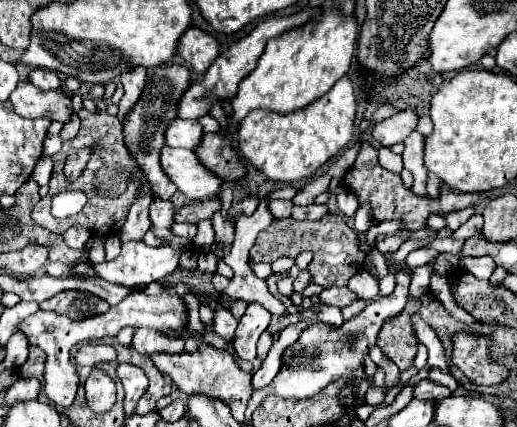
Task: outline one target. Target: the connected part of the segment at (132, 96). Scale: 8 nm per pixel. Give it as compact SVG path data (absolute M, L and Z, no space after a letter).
M133 67L133 71L125 71L125 75L121 75L121 83L125 87L125 95L119 103L119 113L117 113L119 119L123 119L137 103L145 87L145 67Z

